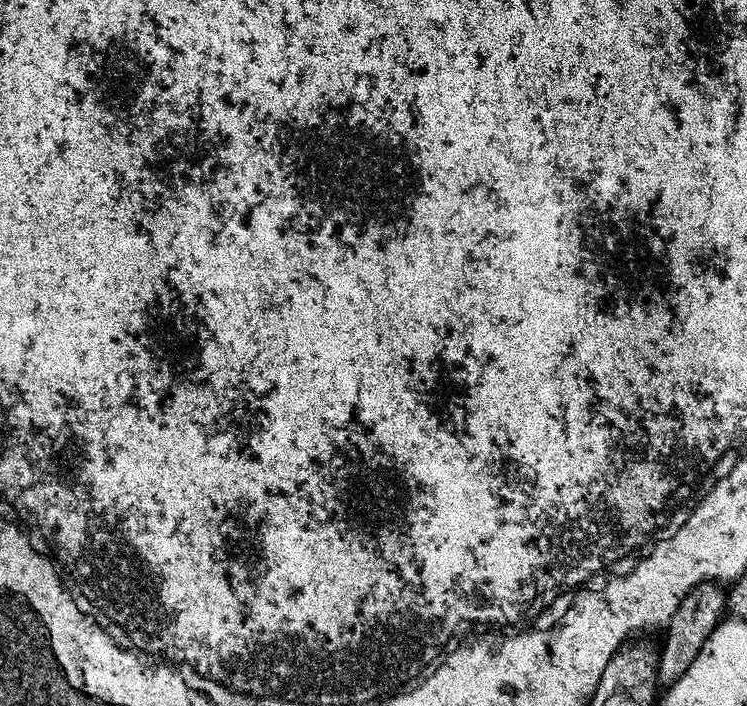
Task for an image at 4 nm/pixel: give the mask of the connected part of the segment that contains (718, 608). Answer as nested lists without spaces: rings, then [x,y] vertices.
[[[705,582],[685,594],[678,610],[674,610],[662,632],[664,645],[659,645],[656,661],[656,679],[661,685],[667,686],[682,678],[682,674],[690,668],[690,662],[698,656],[706,638],[710,638],[710,634],[716,629],[725,612],[726,592],[719,583]]]

